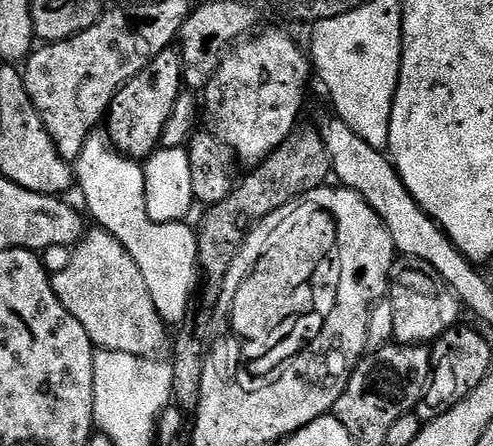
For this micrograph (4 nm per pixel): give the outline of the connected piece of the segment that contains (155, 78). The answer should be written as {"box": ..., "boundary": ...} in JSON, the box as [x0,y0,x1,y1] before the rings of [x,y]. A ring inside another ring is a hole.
{"box":[106,49,184,161],"boundary":[[[169,49],[158,53],[142,73],[121,87],[106,112],[106,134],[123,155],[143,161],[161,146],[163,131],[182,92],[183,81],[184,65],[180,61],[180,52]]]}

